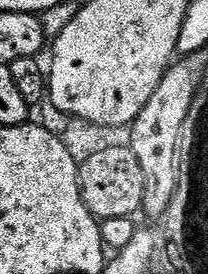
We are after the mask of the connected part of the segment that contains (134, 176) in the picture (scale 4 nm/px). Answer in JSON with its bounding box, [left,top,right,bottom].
[78,147,145,222]

